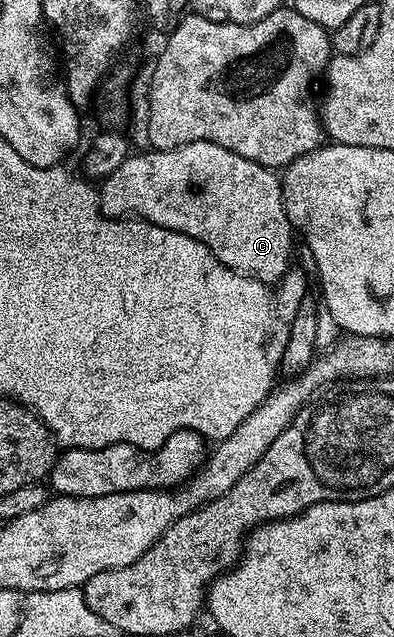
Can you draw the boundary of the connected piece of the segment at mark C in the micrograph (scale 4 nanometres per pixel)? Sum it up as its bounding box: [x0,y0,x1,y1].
[98,141,293,285]

